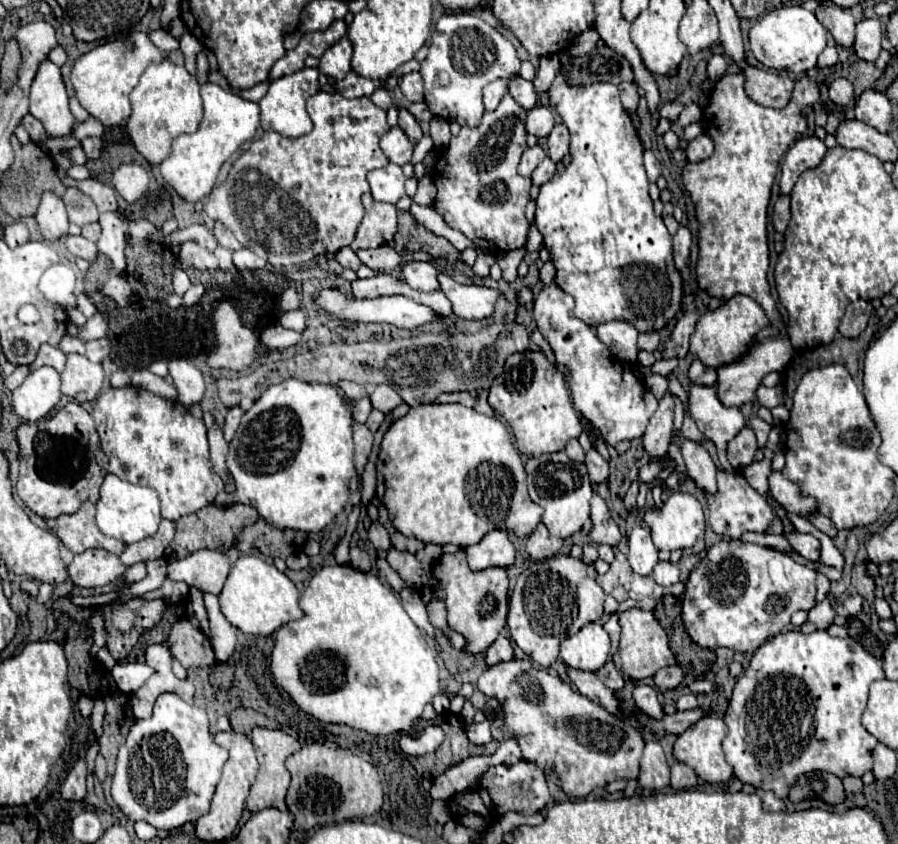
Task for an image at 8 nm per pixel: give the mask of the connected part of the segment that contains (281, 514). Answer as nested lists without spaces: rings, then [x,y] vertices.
[[[285,379],[269,387],[259,401],[243,415],[241,425],[229,443],[227,467],[235,479],[235,493],[219,493],[215,499],[217,509],[225,509],[247,501],[259,515],[277,529],[301,529],[317,533],[325,529],[343,509],[349,497],[349,479],[353,467],[353,439],[351,439],[351,409],[341,401],[335,387],[305,383],[299,379]]]

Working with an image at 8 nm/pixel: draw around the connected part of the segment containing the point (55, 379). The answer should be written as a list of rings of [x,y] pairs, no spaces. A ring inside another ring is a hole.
[[[53,367],[31,371],[27,379],[13,391],[15,413],[29,423],[43,419],[59,403],[59,399],[59,373]]]

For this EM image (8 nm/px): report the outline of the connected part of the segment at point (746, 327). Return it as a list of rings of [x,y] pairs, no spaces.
[[[737,295],[729,301],[725,301],[717,311],[707,311],[697,321],[695,333],[691,335],[689,351],[693,355],[697,355],[707,367],[721,367],[721,365],[731,363],[737,357],[741,357],[747,351],[753,335],[767,325],[769,325],[769,321],[767,321],[763,309],[751,297]]]

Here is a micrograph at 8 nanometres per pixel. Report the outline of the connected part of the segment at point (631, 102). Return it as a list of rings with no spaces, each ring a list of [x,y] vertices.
[[[621,83],[619,85],[619,91],[621,91],[621,101],[623,101],[623,107],[633,113],[637,109],[637,101],[639,101],[639,95],[637,95],[637,87],[633,83]]]

